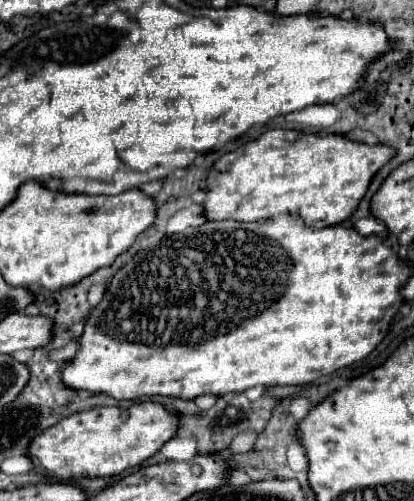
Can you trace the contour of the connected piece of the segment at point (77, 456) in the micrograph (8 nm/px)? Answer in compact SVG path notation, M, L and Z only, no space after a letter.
M136 401L128 409L122 407L94 407L74 413L30 443L30 459L34 473L52 479L72 477L108 477L120 475L128 467L136 467L156 455L164 443L176 437L180 415L154 401Z

